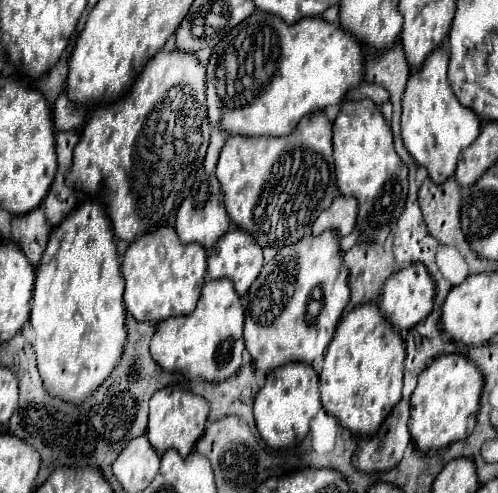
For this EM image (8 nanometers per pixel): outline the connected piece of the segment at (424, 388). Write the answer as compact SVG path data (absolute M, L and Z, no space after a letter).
M462 354L438 356L418 378L418 386L410 398L410 420L408 430L418 450L430 452L440 450L456 440L466 438L476 424L480 408L482 374L478 366Z

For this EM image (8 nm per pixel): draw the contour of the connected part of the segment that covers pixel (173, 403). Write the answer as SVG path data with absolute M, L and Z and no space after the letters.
M168 386L158 390L150 400L150 422L146 436L158 454L164 454L168 448L176 448L180 456L188 456L194 450L196 440L202 436L208 418L208 402L206 398L184 390L182 386Z

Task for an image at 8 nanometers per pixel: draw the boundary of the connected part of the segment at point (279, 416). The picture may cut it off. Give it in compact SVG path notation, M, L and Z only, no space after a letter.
M288 362L266 376L264 388L256 394L254 400L254 418L256 428L264 442L270 448L290 448L294 442L302 442L310 430L310 420L322 408L318 394L318 374L314 368L302 362Z

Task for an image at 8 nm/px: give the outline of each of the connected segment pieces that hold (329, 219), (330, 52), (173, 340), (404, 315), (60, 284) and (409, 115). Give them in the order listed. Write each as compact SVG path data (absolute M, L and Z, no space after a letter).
M344 196L334 198L332 206L324 210L312 224L312 236L320 236L326 230L334 232L336 236L350 234L356 224L356 210L358 210L356 198L344 198Z
M258 12L252 14L250 18L246 18L244 22L240 22L240 26L232 28L212 50L212 56L206 64L206 106L208 106L208 122L212 128L224 130L230 136L240 134L240 136L284 136L290 134L302 116L316 112L316 110L324 110L326 106L332 104L340 104L340 100L344 98L344 94L354 88L360 80L362 80L362 68L364 68L364 58L362 58L362 44L348 32L344 32L338 24L330 24L322 18L302 18L296 24L286 24L282 18L274 16L274 14L266 14L266 12Z
M228 278L210 280L204 284L198 306L188 316L162 320L150 342L150 356L168 372L180 372L188 380L224 382L242 366L244 306Z
M414 262L408 268L394 272L382 286L382 294L378 300L378 308L384 314L384 318L394 326L398 332L406 332L418 322L422 322L430 312L432 312L432 302L434 302L434 282L426 270L424 264Z
M86 200L60 226L56 226L56 230L52 230L52 238L44 250L44 258L34 282L30 324L34 328L34 352L38 358L38 370L50 396L64 402L82 404L120 364L126 344L126 308L122 302L122 292L124 278L120 272L116 238L112 234L110 220L104 214L104 206L100 206L100 202Z
M440 46L428 56L422 70L412 70L412 78L408 78L408 86L402 98L404 146L414 156L416 164L424 166L430 178L436 182L446 182L454 174L460 152L476 140L476 134L480 134L478 116L458 102L448 84L446 70L448 52L444 46Z

